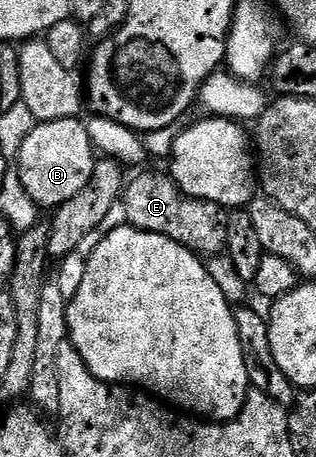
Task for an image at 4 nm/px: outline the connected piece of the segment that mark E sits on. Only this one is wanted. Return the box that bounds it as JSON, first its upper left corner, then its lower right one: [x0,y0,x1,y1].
[123,173,227,256]

